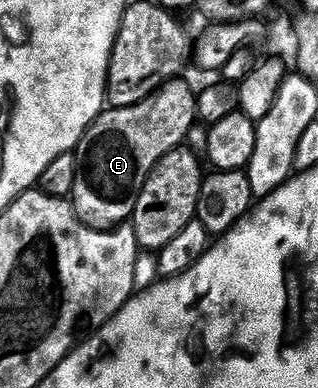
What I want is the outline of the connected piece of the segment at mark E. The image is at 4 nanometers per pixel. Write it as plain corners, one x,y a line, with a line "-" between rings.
183,78
168,80
159,91
148,96
140,104
131,108
111,108
95,119
91,129
83,135
77,149
79,169
75,175
75,191
73,193
73,207
81,223
96,230
114,230
126,225
135,215
137,198
151,176
151,171
157,166
165,154
180,147
183,140
191,132
191,127
197,124
198,102
196,89
191,89

